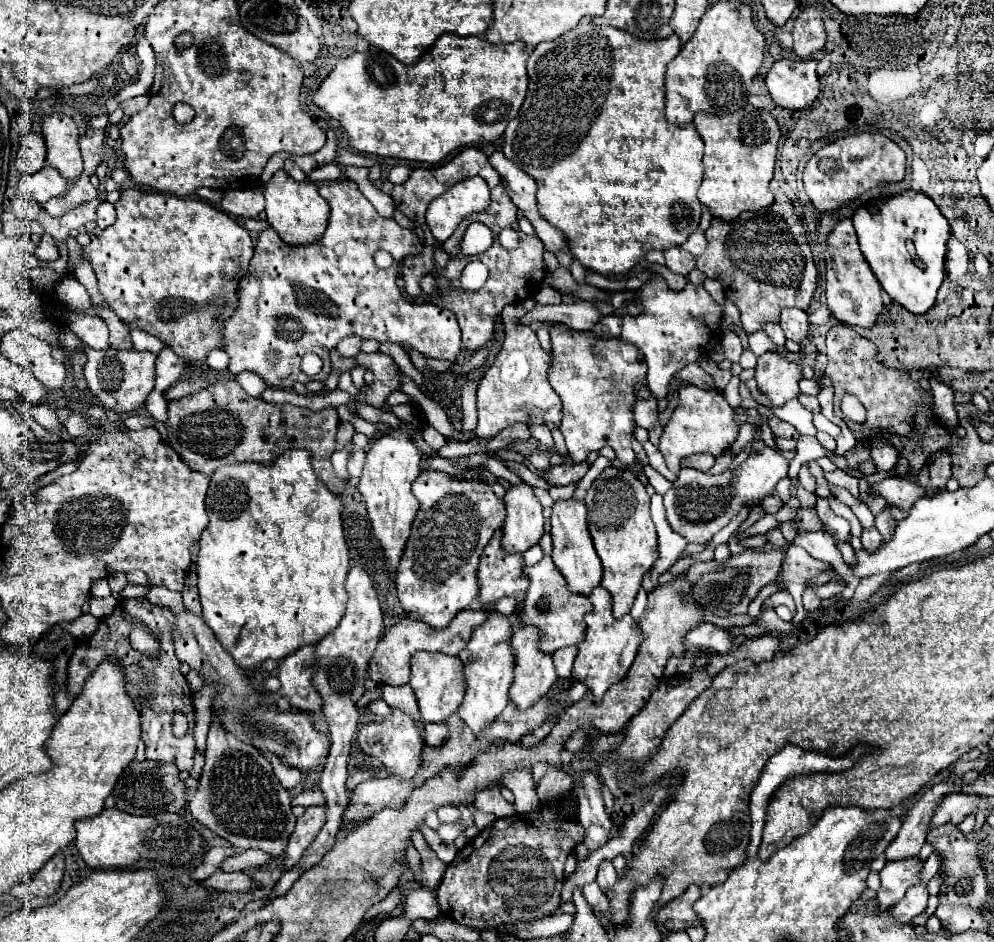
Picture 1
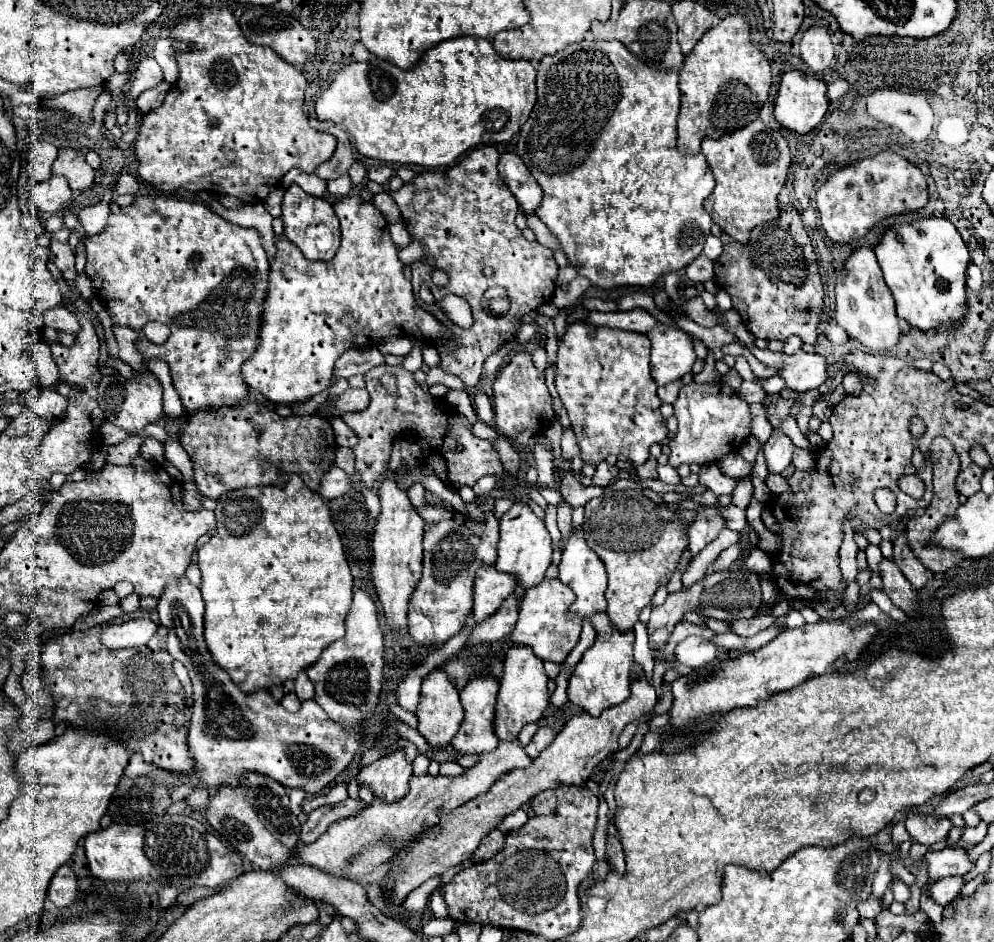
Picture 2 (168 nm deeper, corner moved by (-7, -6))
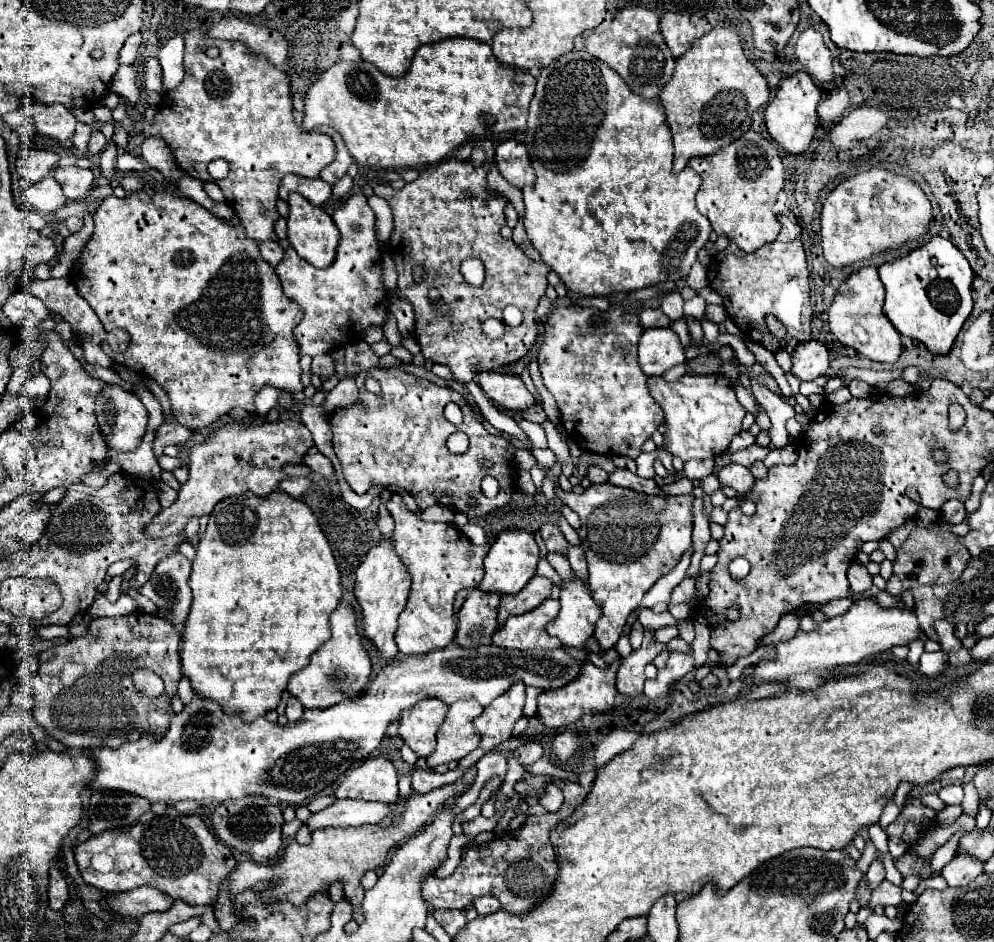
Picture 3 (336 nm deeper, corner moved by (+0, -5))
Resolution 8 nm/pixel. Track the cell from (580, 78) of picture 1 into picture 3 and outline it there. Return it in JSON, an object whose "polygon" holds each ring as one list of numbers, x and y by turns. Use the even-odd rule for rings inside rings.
{"polygon":[[566,53,566,55,558,57,552,65,540,69,540,75,536,81,536,93,530,103,528,131,524,133,524,141,528,141,530,161,536,171,534,189,532,187,522,189,524,205,526,205,524,227,528,233,528,239,540,251,542,261,562,277,562,281,568,289,572,289,574,293,580,293,580,295,610,295,614,291,636,291,642,287,656,285,660,281,668,281,668,279,676,281,682,275,688,275,692,263,698,257,696,253,708,241,712,227,710,227,710,221,698,213,696,203,694,203,694,195,702,185,702,181,700,181,702,177,698,177,698,173,694,173,694,169,690,169,690,167,682,169,680,173,674,173,674,169,672,169,672,137,670,137,670,129,666,125,664,105,662,105,660,97,646,101,644,97,630,93,630,87,626,85,626,81,622,81,622,77,618,77,618,73,614,73,614,69,610,69,604,61,598,61,594,57,574,59,570,53]]}

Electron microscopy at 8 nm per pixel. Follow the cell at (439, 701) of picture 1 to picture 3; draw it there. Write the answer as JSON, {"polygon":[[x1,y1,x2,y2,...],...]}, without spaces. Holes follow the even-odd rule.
{"polygon":[[426,697,402,713,398,735,418,757,430,757,436,749,436,733,446,713,446,703,438,701,438,697]]}

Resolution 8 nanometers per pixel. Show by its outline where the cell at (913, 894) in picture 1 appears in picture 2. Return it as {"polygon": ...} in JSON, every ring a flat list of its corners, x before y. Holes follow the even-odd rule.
{"polygon":[[945,876,941,878,937,884,933,884,931,888,931,898,945,906,947,902,951,902,955,896,959,896,961,888,965,886,965,878,963,876]]}

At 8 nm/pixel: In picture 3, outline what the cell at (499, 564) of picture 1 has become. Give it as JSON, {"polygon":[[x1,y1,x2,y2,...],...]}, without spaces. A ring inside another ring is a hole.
{"polygon":[[474,587,466,597,458,613,456,643,460,647,480,647,490,645,492,633,498,629,496,607,500,603,498,593,486,593]]}

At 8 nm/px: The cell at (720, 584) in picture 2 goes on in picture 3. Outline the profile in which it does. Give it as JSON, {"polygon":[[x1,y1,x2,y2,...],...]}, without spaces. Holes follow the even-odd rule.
{"polygon":[[644,629,642,647,623,658,622,665,618,667,618,681,616,681,618,691,624,695,630,695,630,697,636,697,636,695,643,693,644,681,646,681,646,677,644,677,645,666,652,663,654,657,664,649,666,649,666,645,658,643,654,639,654,631]]}

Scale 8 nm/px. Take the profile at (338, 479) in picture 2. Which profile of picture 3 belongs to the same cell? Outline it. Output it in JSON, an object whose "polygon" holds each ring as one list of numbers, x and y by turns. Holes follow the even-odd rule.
{"polygon":[[292,477,292,479,280,483,280,491,290,493,292,497,302,497,310,489,310,485,312,485,312,481,308,477]]}

